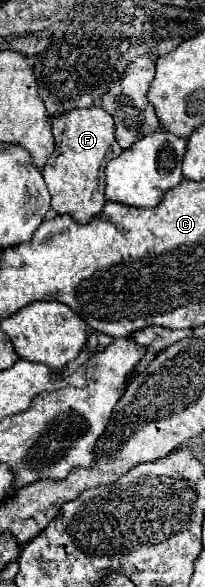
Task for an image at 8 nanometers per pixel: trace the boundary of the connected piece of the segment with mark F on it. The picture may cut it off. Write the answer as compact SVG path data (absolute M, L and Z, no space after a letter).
M100 106L82 108L66 112L64 116L58 116L52 120L52 134L54 134L54 154L48 158L48 164L44 166L44 182L52 196L52 210L56 214L70 214L78 224L88 224L106 204L104 200L104 168L110 160L120 156L122 148L118 146L114 138L114 120L112 116L102 110Z

